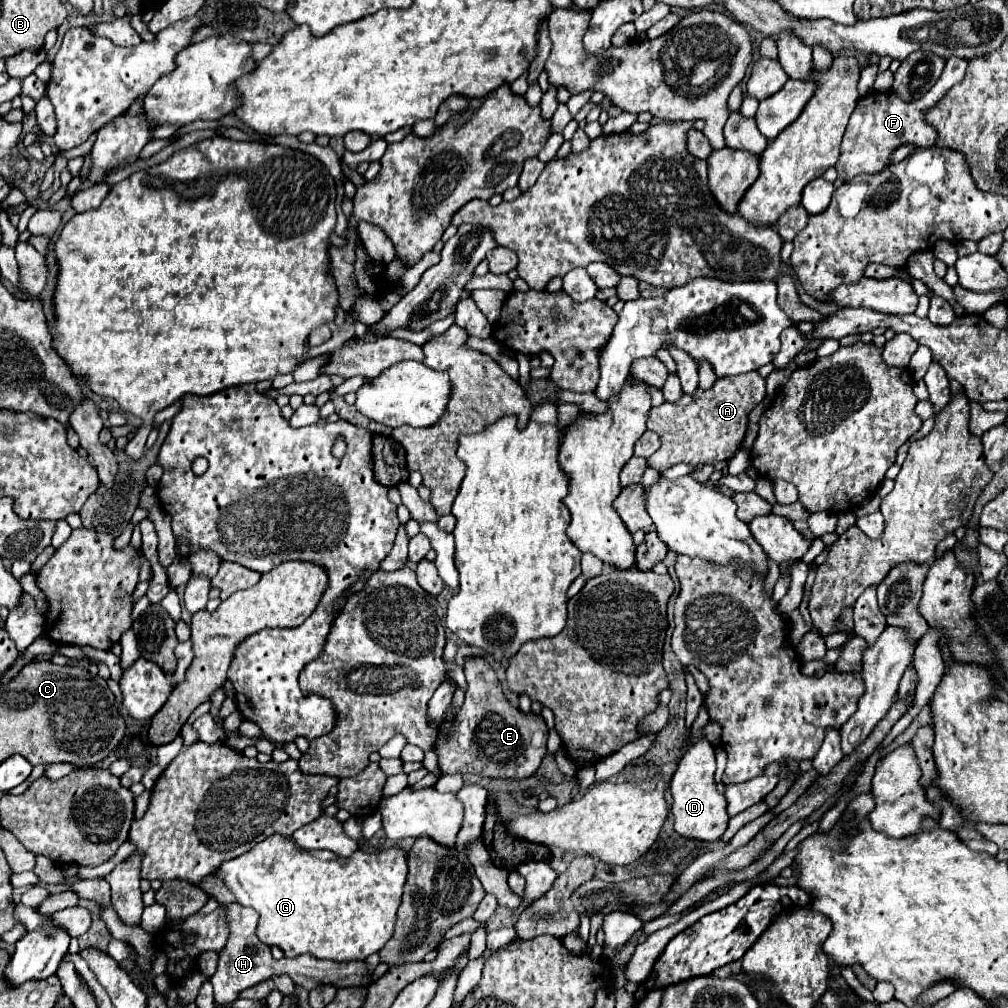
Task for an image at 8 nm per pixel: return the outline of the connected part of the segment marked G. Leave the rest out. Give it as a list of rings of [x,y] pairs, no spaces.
[[[272,835],[258,843],[248,853],[220,865],[224,885],[236,897],[236,903],[258,911],[258,939],[266,945],[278,945],[286,957],[310,953],[318,959],[330,961],[362,961],[386,945],[394,931],[396,909],[402,901],[402,887],[406,883],[408,865],[406,851],[390,847],[376,853],[362,849],[350,857],[338,857],[332,851],[306,851],[294,839]]]

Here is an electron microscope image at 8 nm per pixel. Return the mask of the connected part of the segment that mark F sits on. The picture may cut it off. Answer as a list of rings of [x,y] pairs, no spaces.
[[[950,57],[946,61],[944,71],[942,71],[940,79],[936,81],[936,85],[922,99],[912,101],[912,103],[904,103],[892,91],[884,91],[884,93],[874,91],[874,93],[862,97],[850,117],[850,123],[848,123],[844,139],[842,139],[840,159],[836,163],[838,179],[850,181],[860,173],[878,173],[880,169],[890,165],[890,153],[898,145],[904,145],[904,143],[912,143],[916,147],[934,145],[938,139],[938,131],[932,125],[926,125],[926,111],[932,109],[934,105],[938,105],[940,97],[944,97],[950,91],[950,87],[954,87],[958,81],[962,81],[962,77],[966,75],[966,65],[968,63],[958,57]]]

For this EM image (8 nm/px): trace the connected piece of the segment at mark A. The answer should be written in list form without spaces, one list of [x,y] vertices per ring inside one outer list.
[[[758,373],[738,377],[722,377],[710,389],[698,387],[694,397],[682,393],[680,401],[664,401],[650,409],[648,429],[660,435],[660,449],[648,457],[648,465],[656,471],[666,471],[678,463],[696,467],[698,463],[714,465],[716,461],[730,459],[744,441],[748,413],[766,397],[766,381]]]

